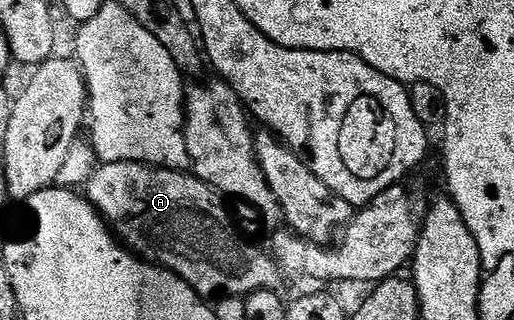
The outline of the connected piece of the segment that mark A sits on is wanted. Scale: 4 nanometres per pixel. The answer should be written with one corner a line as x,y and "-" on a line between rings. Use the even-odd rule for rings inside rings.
103,162
99,165
91,176
88,185
84,190
85,197
98,209
98,213
106,219
111,230
133,253
149,260
164,270
170,270
176,276
183,278
186,283
193,288
203,299
210,300
213,294
217,296
247,296
257,290
274,290
282,282
282,266
270,254
265,254
262,250
257,250
254,246
249,246
244,239
238,235
238,226
234,223
234,218
230,215
230,210
225,206
223,195
219,194
213,186
206,182
201,182
195,178
193,173
182,170
168,170
165,166
148,166
145,162

